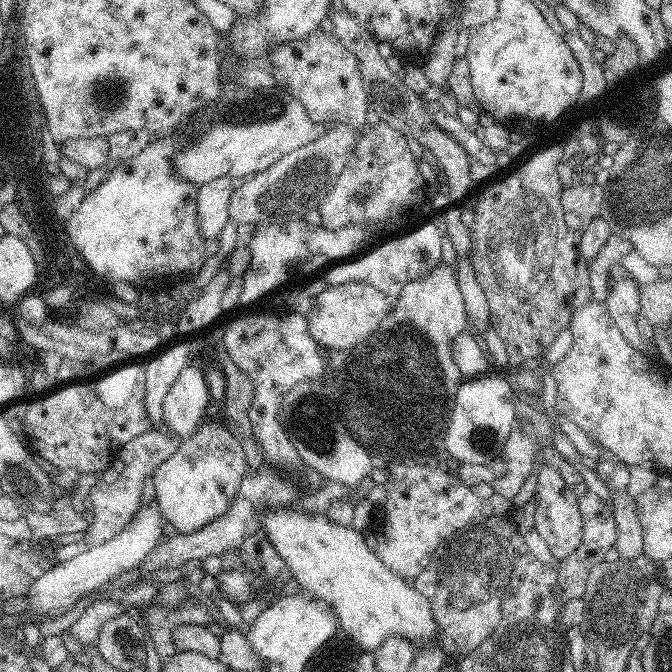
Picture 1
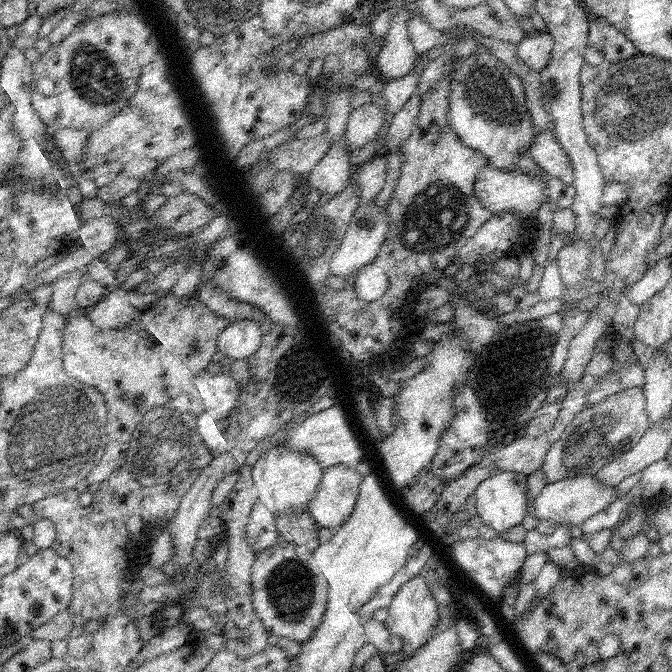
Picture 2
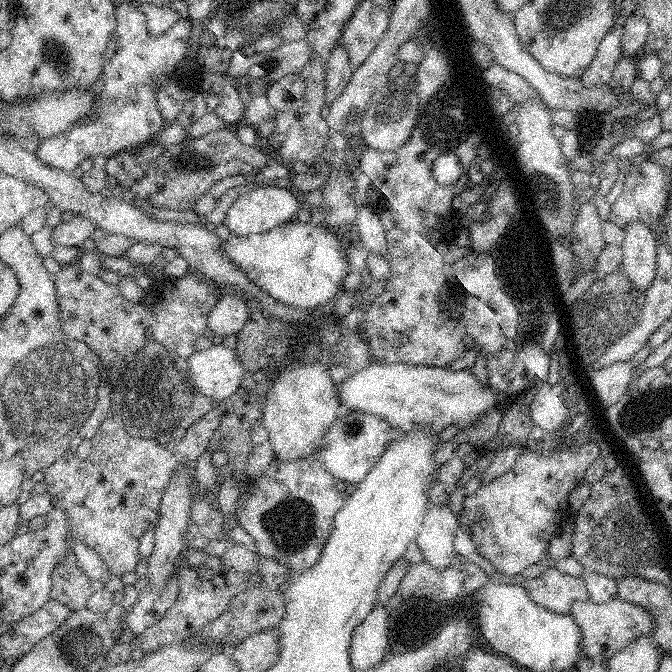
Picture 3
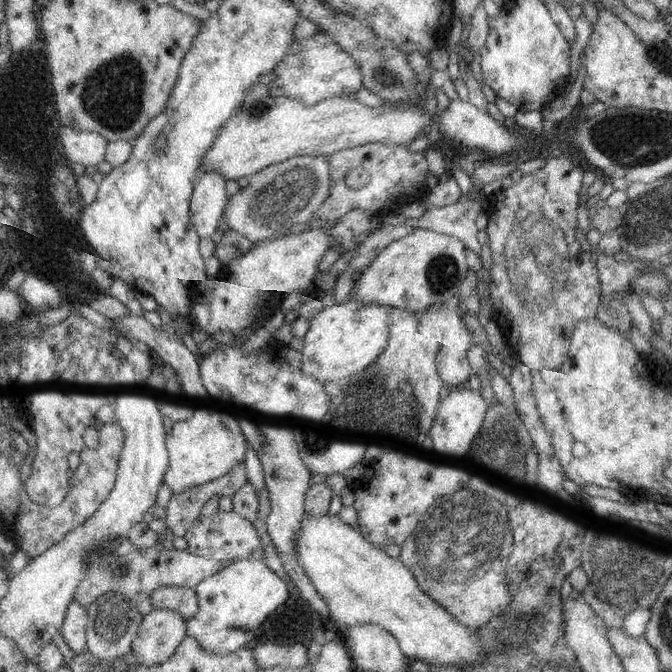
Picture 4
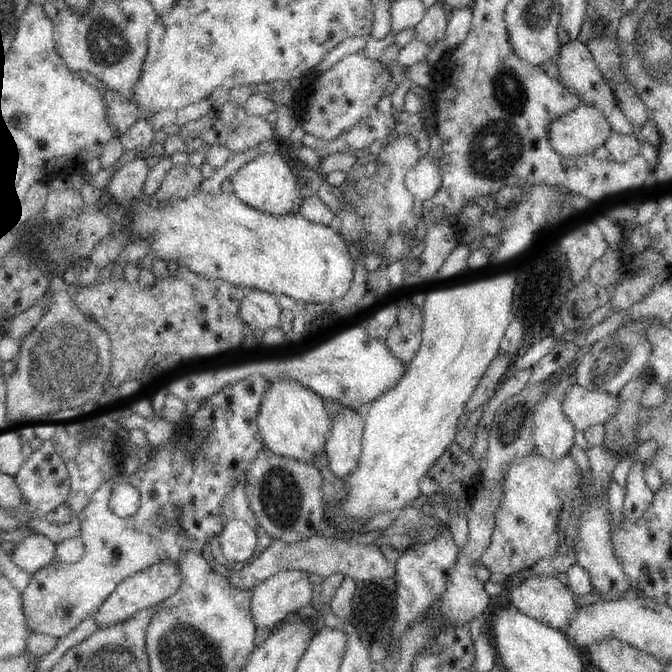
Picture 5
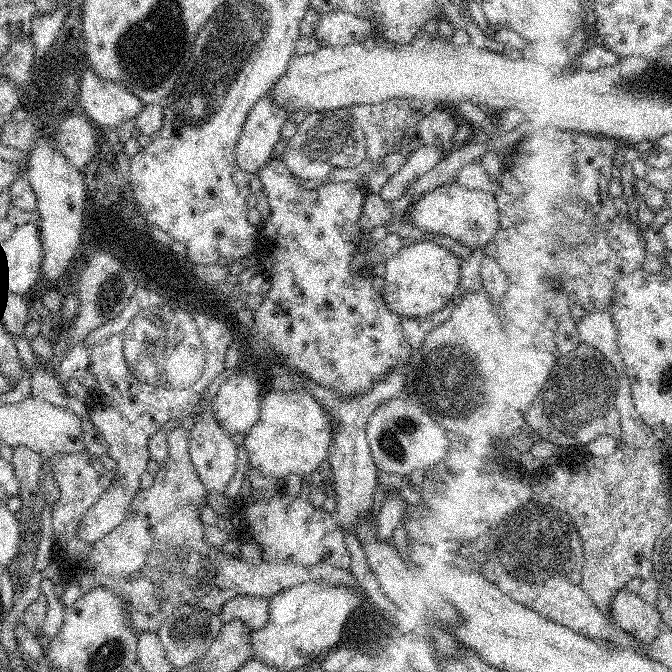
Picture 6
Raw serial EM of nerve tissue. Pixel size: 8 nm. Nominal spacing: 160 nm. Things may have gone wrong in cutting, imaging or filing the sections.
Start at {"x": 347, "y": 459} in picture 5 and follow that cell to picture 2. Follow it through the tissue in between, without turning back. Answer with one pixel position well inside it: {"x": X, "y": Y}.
{"x": 338, "y": 496}

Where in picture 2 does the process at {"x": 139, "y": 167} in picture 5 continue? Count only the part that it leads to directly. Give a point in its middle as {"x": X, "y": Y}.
{"x": 94, "y": 239}

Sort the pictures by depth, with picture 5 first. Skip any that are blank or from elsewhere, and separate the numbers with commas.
5, 2, 3, 6, 4, 1

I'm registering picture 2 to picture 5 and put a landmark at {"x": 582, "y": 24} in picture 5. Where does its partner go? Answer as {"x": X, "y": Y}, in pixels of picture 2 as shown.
{"x": 534, "y": 88}

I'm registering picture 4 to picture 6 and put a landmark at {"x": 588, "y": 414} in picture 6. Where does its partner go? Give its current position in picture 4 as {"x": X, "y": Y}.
{"x": 516, "y": 463}

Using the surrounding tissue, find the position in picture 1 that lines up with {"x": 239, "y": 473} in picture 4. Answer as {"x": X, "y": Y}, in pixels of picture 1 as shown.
{"x": 254, "y": 497}

